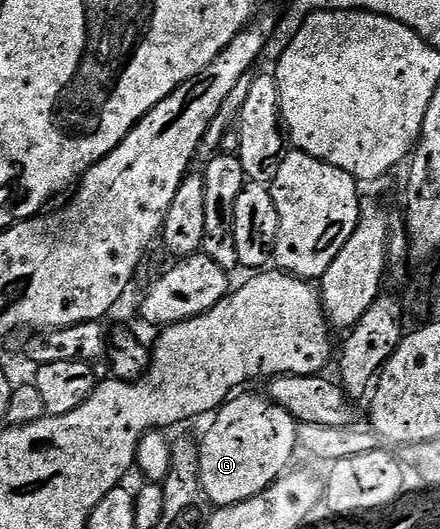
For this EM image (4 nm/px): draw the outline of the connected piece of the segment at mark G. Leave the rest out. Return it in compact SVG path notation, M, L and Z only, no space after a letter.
M264 394L240 395L222 403L212 416L213 424L206 429L205 440L201 443L201 451L199 450L201 488L205 490L206 500L214 508L230 507L255 497L260 491L266 491L275 480L281 478L286 470L285 462L293 455L293 446L297 447L299 443L299 424L291 413L284 411Z

